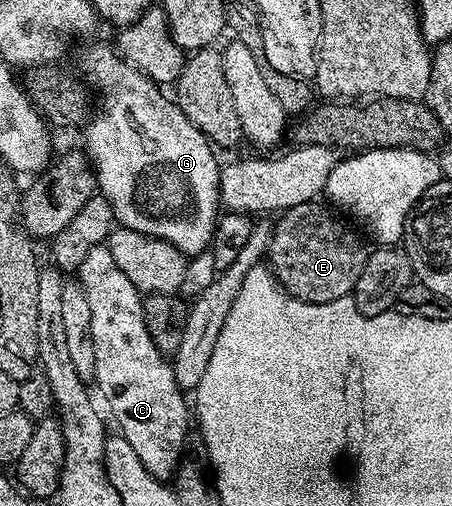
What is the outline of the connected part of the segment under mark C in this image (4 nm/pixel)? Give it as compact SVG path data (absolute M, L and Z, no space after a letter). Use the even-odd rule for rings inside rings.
M107 243L94 246L82 258L78 266L78 283L84 289L86 302L90 302L90 334L94 338L94 370L95 387L100 387L112 416L116 419L119 435L134 446L134 454L146 466L146 470L154 478L165 482L171 481L177 468L185 459L184 443L188 440L188 416L190 420L190 404L184 401L185 393L174 378L174 370L166 359L165 353L154 346L154 338L150 338L150 330L144 317L144 296L118 270L114 257L111 256Z

